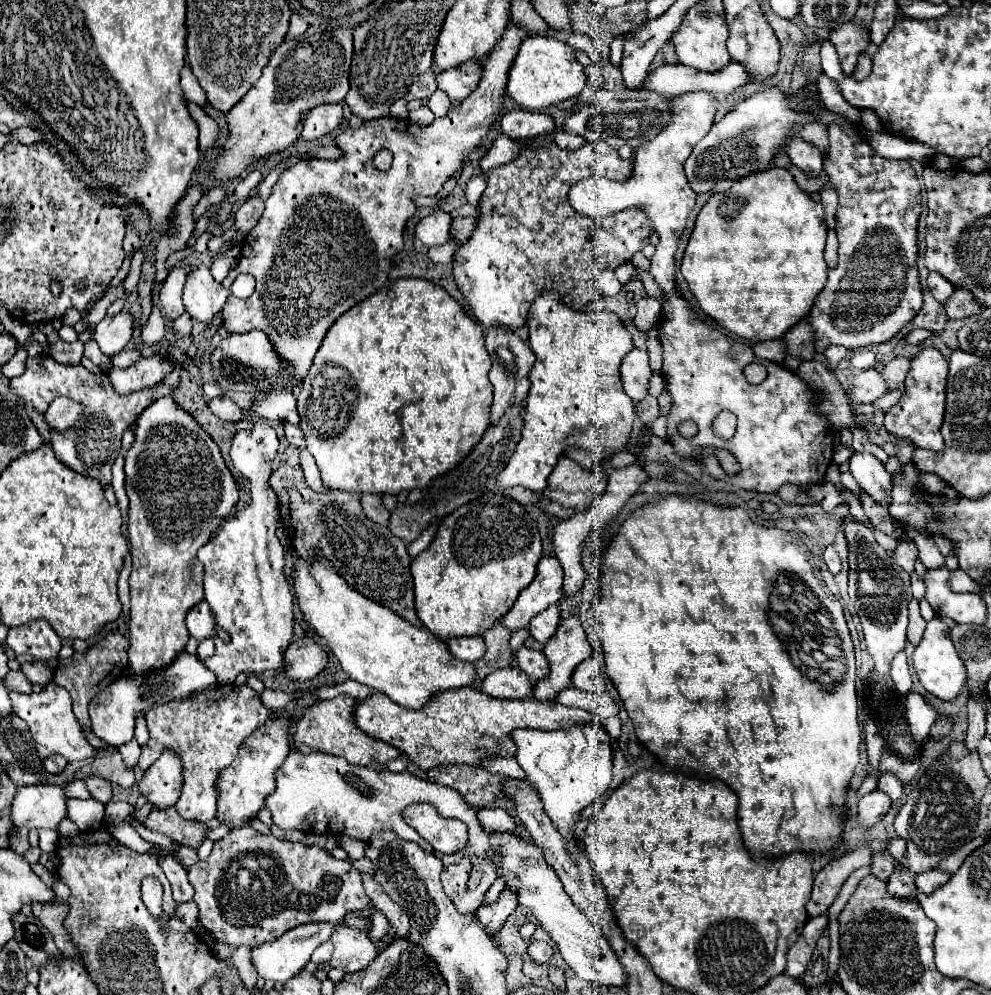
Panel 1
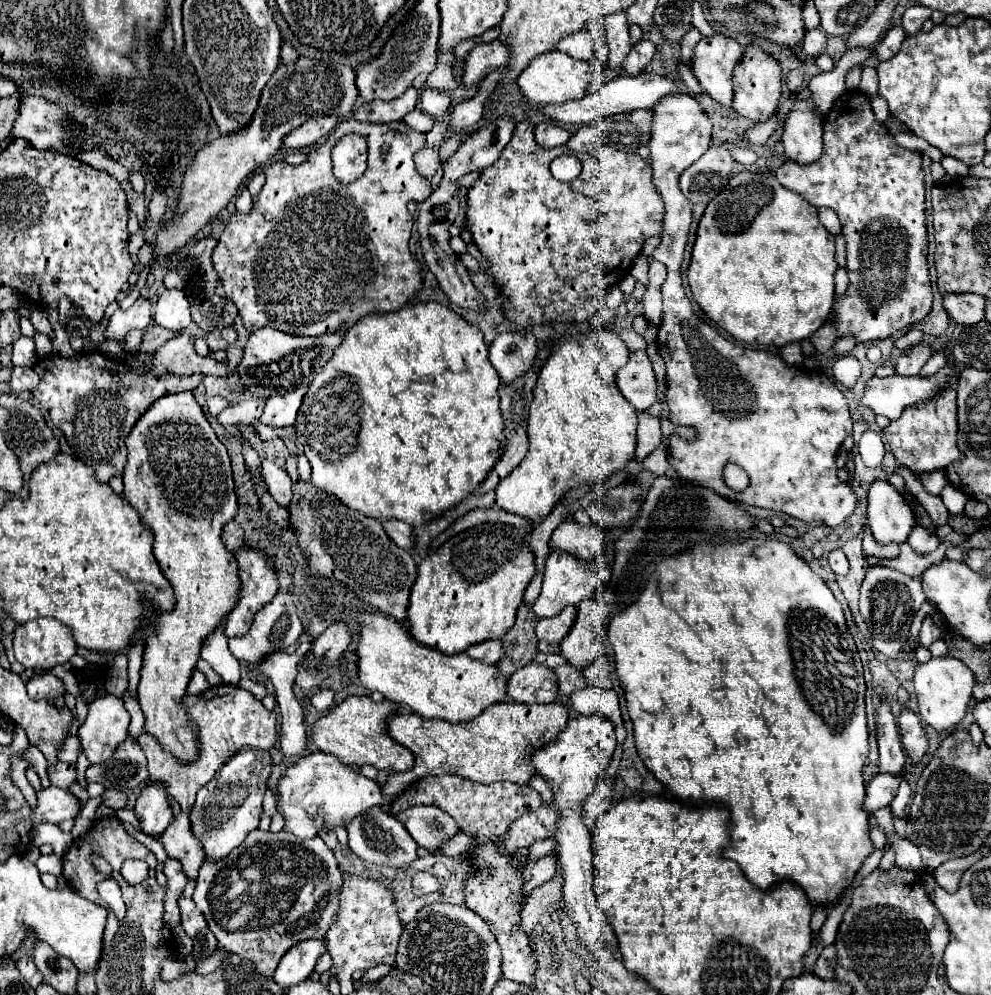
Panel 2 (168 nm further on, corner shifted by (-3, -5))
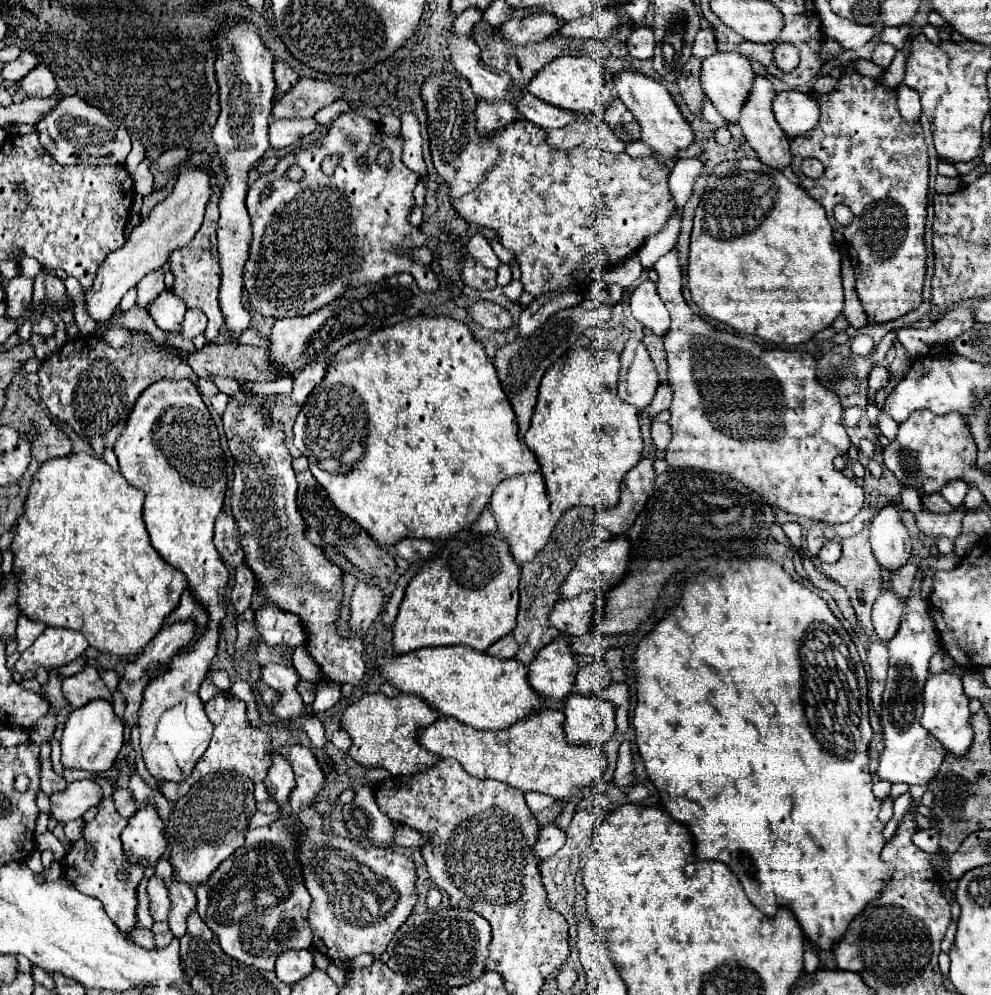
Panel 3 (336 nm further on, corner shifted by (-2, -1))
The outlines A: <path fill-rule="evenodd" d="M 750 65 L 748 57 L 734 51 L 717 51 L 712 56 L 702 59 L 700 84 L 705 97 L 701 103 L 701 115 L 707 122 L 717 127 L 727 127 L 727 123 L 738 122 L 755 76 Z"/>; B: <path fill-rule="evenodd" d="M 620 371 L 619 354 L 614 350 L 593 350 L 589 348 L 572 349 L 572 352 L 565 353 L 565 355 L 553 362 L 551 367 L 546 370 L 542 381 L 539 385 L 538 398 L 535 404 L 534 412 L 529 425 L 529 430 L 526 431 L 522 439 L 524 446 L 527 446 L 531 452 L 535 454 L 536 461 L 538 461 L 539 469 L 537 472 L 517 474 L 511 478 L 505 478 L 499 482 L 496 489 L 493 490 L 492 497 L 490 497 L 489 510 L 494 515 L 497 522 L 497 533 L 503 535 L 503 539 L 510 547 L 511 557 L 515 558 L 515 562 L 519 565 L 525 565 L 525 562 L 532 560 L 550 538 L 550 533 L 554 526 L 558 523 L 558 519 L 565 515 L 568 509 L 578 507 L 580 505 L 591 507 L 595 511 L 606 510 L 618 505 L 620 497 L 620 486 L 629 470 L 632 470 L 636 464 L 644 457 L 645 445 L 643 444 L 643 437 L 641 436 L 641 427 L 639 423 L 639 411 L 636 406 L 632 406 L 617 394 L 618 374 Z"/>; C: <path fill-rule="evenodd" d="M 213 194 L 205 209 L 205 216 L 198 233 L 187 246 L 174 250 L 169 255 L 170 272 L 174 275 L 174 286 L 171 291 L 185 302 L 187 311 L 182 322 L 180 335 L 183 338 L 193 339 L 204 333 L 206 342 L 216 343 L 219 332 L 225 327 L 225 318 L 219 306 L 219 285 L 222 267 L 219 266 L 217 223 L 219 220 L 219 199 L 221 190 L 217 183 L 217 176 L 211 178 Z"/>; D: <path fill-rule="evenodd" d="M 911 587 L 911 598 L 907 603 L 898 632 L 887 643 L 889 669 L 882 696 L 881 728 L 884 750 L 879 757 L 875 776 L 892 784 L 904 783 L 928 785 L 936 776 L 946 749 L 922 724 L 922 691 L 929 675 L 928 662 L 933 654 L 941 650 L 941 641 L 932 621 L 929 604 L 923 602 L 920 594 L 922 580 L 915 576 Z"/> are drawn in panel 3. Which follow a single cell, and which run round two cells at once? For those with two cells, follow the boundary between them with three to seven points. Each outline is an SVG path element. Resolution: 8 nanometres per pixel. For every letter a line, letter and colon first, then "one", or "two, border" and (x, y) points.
A: two, border (705, 97), (715, 109), (727, 122)
B: one
C: two, border (187, 309), (197, 308), (205, 315), (206, 325), (203, 329), (204, 332)
D: one

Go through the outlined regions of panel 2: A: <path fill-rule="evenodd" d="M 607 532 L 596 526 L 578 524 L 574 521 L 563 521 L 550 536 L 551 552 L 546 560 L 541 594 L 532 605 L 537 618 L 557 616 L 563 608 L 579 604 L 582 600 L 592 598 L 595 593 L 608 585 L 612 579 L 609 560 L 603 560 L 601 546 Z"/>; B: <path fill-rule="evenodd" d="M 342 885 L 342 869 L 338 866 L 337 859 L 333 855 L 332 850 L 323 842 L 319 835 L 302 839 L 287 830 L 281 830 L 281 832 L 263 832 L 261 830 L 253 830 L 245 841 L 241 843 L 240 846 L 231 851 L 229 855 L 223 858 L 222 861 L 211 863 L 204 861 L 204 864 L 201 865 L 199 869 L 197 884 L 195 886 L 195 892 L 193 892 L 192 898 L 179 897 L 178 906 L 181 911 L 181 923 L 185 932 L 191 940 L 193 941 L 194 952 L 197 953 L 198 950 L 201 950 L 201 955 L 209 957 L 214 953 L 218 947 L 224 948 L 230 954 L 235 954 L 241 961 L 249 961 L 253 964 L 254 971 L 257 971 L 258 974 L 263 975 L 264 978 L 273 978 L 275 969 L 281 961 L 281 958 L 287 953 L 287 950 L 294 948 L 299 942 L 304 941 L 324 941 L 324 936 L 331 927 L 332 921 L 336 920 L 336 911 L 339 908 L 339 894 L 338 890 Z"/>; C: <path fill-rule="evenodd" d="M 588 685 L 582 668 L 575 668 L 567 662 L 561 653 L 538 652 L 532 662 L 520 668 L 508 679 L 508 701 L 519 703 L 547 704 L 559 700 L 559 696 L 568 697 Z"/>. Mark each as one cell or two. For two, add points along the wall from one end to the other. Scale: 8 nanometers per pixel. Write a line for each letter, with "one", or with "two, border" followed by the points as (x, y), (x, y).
A: two, border (551, 548), (567, 551), (585, 560), (591, 560), (595, 556), (601, 555)
B: two, border (192, 898), (192, 901), (202, 913), (208, 929), (214, 935), (218, 946)
C: two, border (534, 660), (546, 665), (554, 673), (558, 686), (557, 693), (559, 695)

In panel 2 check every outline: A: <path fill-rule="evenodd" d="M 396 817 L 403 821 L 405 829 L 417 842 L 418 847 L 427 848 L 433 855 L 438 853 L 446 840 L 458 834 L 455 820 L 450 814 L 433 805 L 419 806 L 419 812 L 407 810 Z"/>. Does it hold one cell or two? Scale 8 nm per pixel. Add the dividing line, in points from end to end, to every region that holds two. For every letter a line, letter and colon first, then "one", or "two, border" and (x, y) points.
A: one

